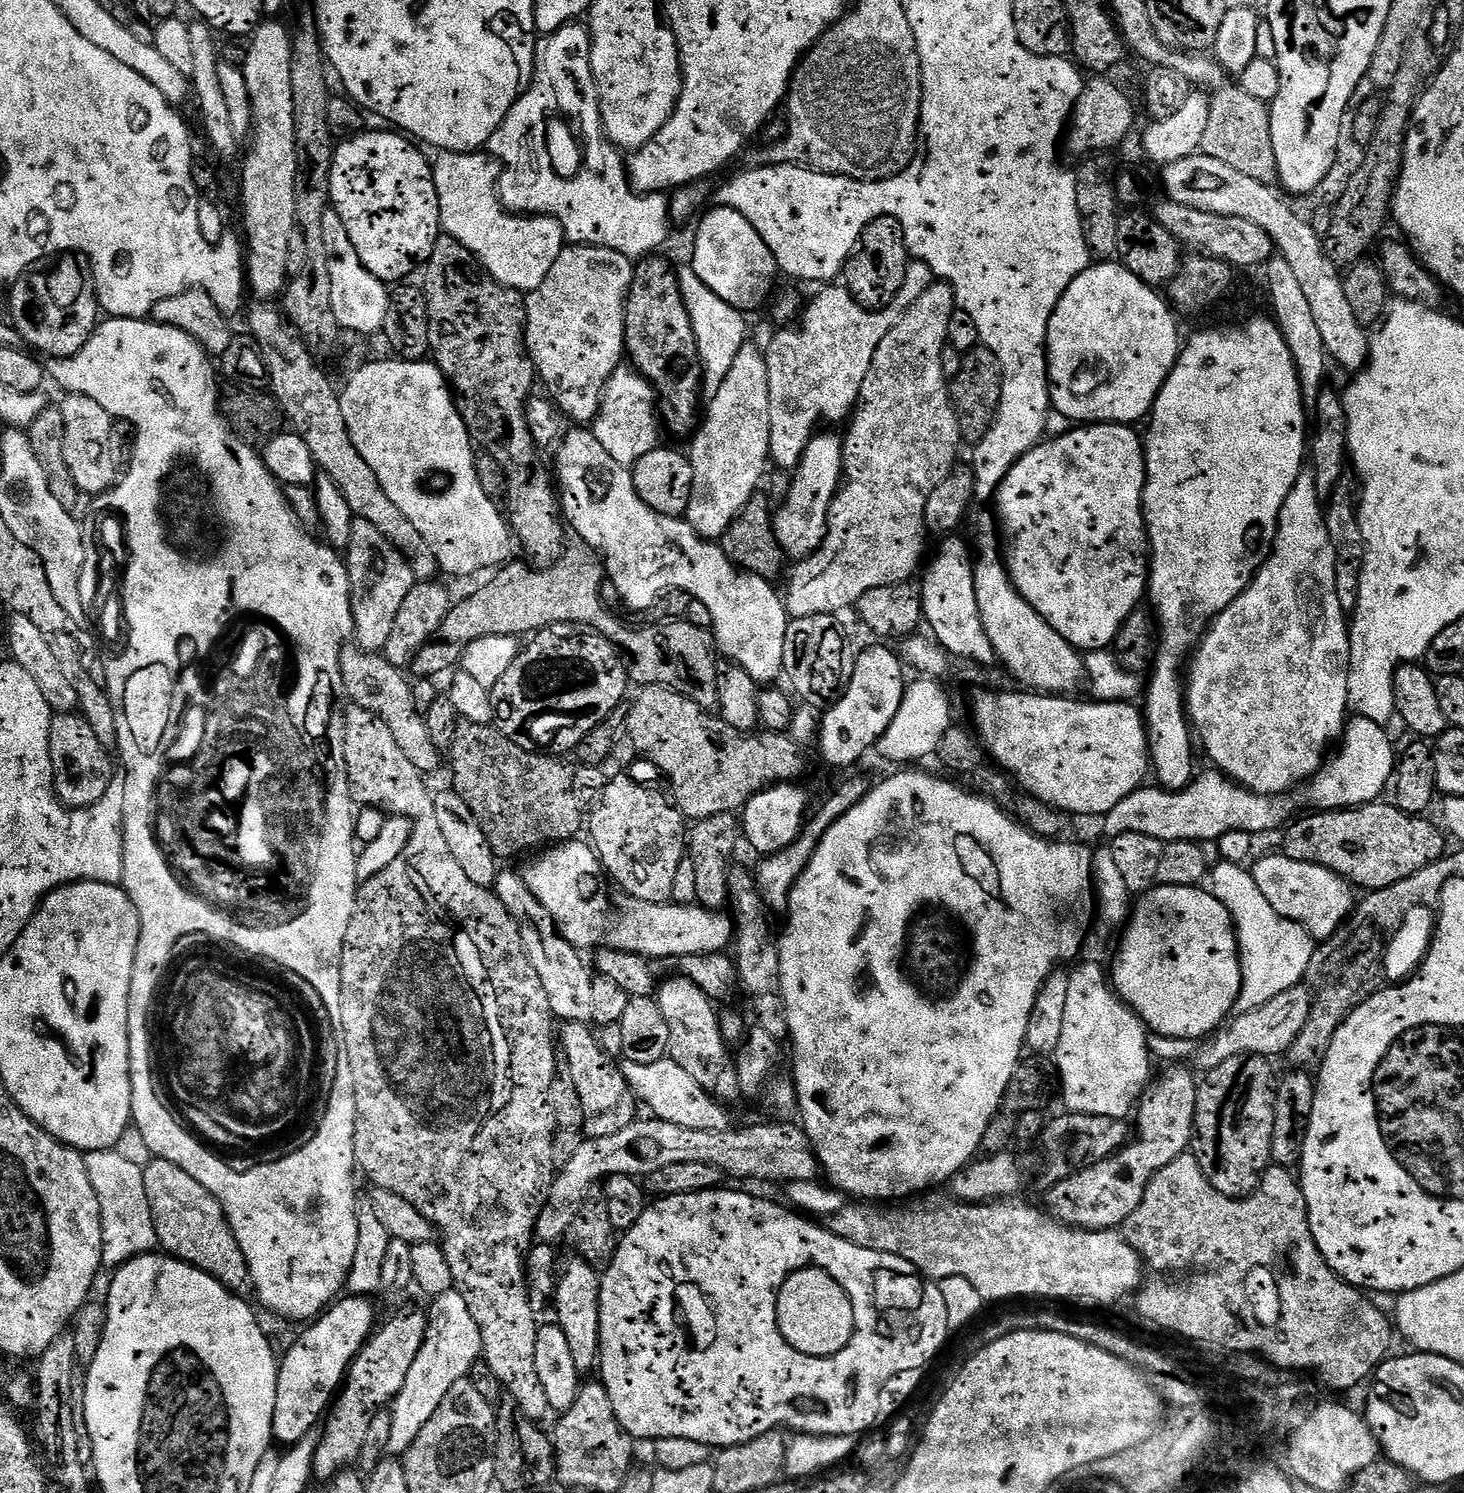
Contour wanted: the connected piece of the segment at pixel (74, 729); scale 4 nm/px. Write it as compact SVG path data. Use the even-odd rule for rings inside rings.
M79 711L57 712L50 722L50 762L52 763L52 773L56 783L56 799L66 808L89 808L92 804L97 804L106 794L114 775L112 760L109 749L98 742L94 730L90 730L90 722Z

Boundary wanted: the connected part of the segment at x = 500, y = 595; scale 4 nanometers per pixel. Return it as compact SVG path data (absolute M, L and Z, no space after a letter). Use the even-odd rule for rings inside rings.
M569 543L560 559L554 564L547 565L543 570L537 570L527 563L524 563L525 565L505 563L493 575L497 576L493 580L486 581L477 592L470 593L465 600L457 599L446 614L442 626L438 626L435 636L426 646L422 646L422 650L414 658L410 666L411 675L416 678L437 678L436 676L442 675L443 672L451 673L463 661L464 651L470 646L470 642L478 642L478 638L519 637L520 632L536 634L541 630L551 629L548 628L551 624L581 624L584 627L581 629L591 630L597 636L606 637L625 657L630 658L630 680L633 685L661 684L663 688L672 688L683 696L689 696L698 706L709 710L718 709L718 649L716 638L711 631L694 626L684 618L676 618L668 622L672 624L656 624L653 628L628 629L618 617L612 616L613 609L604 603L600 593L600 588L606 582L604 561L600 559L600 553L595 552L588 544L575 543Z

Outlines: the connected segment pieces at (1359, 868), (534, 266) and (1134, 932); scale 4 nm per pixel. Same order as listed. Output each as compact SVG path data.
M1384 803L1301 815L1295 822L1289 823L1283 833L1283 855L1294 858L1294 862L1329 868L1363 890L1394 886L1394 882L1410 878L1410 874L1430 866L1445 855L1446 836L1437 825L1436 829L1430 821L1424 820L1428 818L1404 812L1395 803Z
M440 152L432 164L434 186L438 190L440 226L447 235L453 236L470 254L480 260L480 265L502 286L513 288L525 294L538 290L550 274L550 266L558 262L558 254L566 247L566 237L562 226L553 216L526 216L513 214L500 203L498 185L502 171L499 163L491 155L479 152Z
M1160 884L1151 888L1135 901L1110 968L1110 981L1116 995L1135 1012L1149 1033L1157 1032L1172 1040L1211 1037L1233 1015L1242 986L1240 942L1230 910L1200 886Z

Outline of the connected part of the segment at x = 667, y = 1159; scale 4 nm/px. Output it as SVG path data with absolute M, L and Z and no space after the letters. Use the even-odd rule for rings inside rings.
M638 1118L626 1126L626 1130L606 1134L606 1138L584 1139L574 1158L563 1164L553 1179L548 1200L536 1223L534 1236L537 1241L563 1241L570 1226L580 1219L580 1211L588 1195L609 1176L647 1178L654 1174L654 1170L674 1166L674 1162L710 1162L712 1166L718 1166L725 1177L732 1179L733 1176L736 1180L777 1180L781 1186L787 1186L821 1179L820 1160L799 1123L756 1124L738 1132L735 1128L686 1130L686 1126L674 1126L674 1122L647 1119Z

